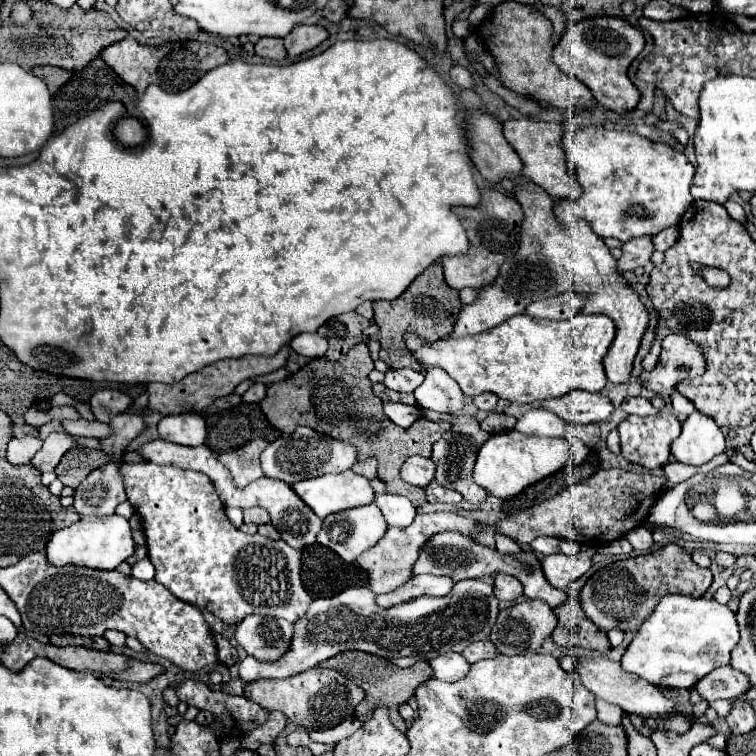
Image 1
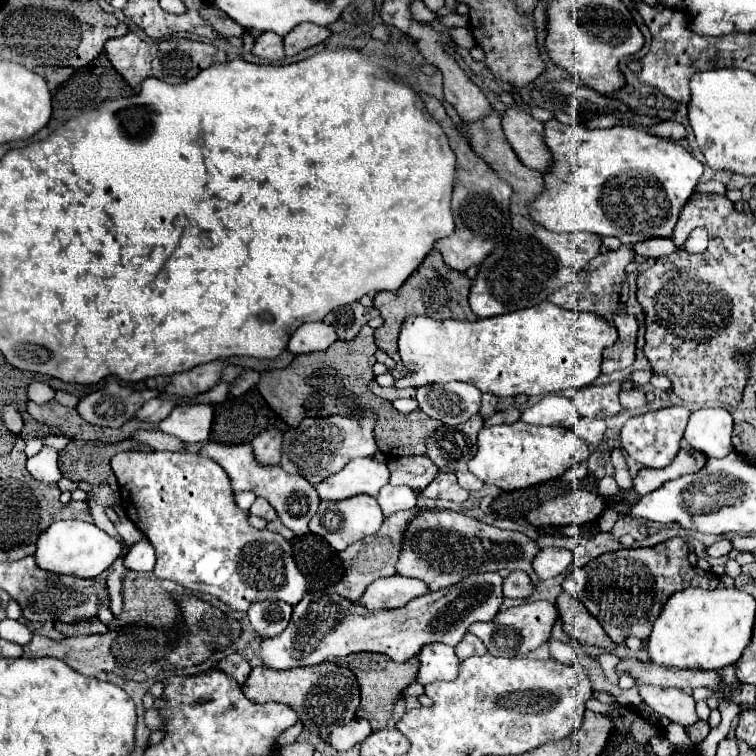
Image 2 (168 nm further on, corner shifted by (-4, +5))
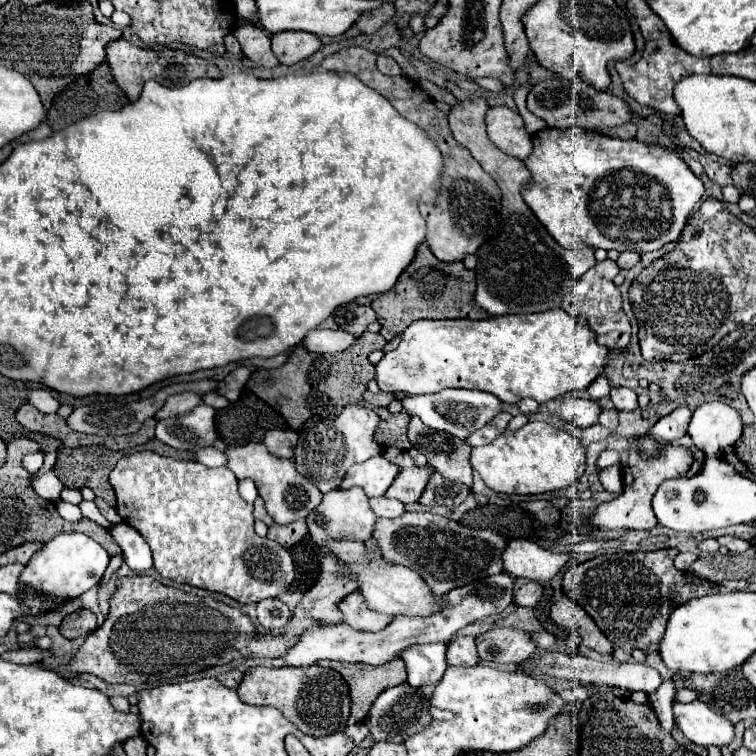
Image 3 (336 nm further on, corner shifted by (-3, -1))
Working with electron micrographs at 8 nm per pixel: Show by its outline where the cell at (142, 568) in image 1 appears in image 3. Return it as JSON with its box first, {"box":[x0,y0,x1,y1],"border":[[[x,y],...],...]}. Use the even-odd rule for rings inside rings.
{"box":[111,522,153,574],"border":[[[121,522],[115,528],[111,528],[111,534],[113,534],[115,542],[121,546],[125,562],[133,572],[145,574],[153,566],[149,544],[143,540],[143,536],[139,532],[135,532],[135,528]]]}

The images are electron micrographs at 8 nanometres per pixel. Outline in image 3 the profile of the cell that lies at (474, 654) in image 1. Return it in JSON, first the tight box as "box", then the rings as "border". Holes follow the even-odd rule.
{"box":[447,636,479,666],"border":[[[457,636],[447,648],[449,666],[475,666],[479,664],[477,646],[473,636]]]}

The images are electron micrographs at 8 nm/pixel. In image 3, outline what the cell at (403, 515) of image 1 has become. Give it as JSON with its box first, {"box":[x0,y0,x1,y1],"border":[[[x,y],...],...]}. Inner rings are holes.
{"box":[369,496,405,518],"border":[[[385,496],[371,498],[369,504],[377,512],[377,516],[381,516],[381,518],[397,518],[397,516],[401,516],[405,512],[405,504],[403,502],[393,500],[393,498],[385,498]]]}

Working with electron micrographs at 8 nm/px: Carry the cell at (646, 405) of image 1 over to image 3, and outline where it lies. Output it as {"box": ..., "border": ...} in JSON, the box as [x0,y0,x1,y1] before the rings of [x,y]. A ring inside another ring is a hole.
{"box":[611,388,639,412],"border":[[[613,388],[611,390],[611,400],[613,400],[613,404],[615,404],[615,408],[617,410],[627,410],[627,412],[631,412],[631,410],[635,410],[635,408],[639,408],[639,404],[637,404],[637,394],[633,392],[633,390],[629,390],[629,388]]]}

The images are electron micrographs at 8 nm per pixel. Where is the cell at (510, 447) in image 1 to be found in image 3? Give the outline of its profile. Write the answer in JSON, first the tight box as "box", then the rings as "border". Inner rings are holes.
{"box":[471,422,585,494],"border":[[[527,422],[515,432],[499,434],[491,444],[473,448],[471,468],[495,492],[543,494],[571,486],[585,472],[585,458],[585,448],[569,432],[547,422]]]}

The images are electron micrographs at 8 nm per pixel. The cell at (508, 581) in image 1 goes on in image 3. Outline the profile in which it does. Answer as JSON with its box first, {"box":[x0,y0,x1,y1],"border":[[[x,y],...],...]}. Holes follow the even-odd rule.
{"box":[513,582,543,606],"border":[[[527,582],[523,584],[519,590],[515,590],[515,596],[513,596],[513,602],[517,606],[535,606],[543,596],[543,588],[541,584],[537,582]]]}

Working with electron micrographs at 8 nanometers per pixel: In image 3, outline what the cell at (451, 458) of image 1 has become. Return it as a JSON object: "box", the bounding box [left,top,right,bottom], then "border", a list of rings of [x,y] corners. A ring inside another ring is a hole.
{"box":[409,418,473,490],"border":[[[411,418],[409,440],[413,446],[427,456],[429,464],[445,478],[455,484],[463,484],[471,490],[473,472],[469,466],[471,446],[465,440],[459,440],[445,432],[435,432],[427,428],[419,418]]]}

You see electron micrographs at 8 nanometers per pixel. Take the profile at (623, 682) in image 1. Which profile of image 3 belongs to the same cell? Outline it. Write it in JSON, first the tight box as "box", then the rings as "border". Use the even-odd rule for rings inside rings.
{"box":[673,700,733,746],"border":[[[695,700],[691,704],[673,704],[673,718],[679,730],[693,742],[701,746],[725,746],[733,740],[733,724],[723,716],[711,712],[707,704]]]}

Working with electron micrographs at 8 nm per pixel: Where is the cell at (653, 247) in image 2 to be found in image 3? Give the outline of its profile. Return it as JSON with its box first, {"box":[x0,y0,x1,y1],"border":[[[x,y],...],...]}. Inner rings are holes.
{"box":[617,252,641,270],"border":[[[621,252],[617,264],[619,264],[619,268],[629,270],[629,268],[633,268],[633,266],[639,262],[639,258],[641,258],[641,256],[639,256],[637,252]]]}

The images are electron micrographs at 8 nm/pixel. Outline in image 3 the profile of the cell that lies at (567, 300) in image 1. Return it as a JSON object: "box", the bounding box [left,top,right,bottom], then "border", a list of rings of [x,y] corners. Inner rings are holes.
{"box":[563,260,631,348],"border":[[[603,260],[597,262],[591,270],[587,270],[577,284],[567,292],[567,296],[563,298],[563,310],[569,312],[571,316],[579,318],[583,316],[591,328],[597,334],[599,344],[607,346],[607,348],[623,348],[629,344],[629,336],[631,336],[631,326],[629,326],[629,318],[625,316],[623,308],[621,308],[621,292],[619,288],[613,284],[613,278],[619,274],[619,266],[613,260]]]}

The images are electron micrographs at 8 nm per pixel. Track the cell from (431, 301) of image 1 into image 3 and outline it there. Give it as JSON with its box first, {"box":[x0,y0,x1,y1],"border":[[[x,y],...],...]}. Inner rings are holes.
{"box":[371,244,489,342],"border":[[[421,244],[419,252],[409,264],[409,268],[403,272],[399,282],[391,292],[385,292],[377,296],[371,302],[371,308],[377,312],[377,320],[381,322],[381,336],[389,342],[395,336],[399,336],[411,322],[415,320],[443,320],[443,318],[471,318],[471,320],[483,320],[489,318],[487,312],[483,312],[475,300],[475,272],[467,270],[463,262],[455,264],[443,264],[435,258],[435,254]]]}

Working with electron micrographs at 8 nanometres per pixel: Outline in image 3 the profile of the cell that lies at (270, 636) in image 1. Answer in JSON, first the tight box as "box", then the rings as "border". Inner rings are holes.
{"box":[257,598,289,630],"border":[[[277,598],[263,600],[263,602],[257,604],[257,620],[267,630],[283,628],[287,624],[287,618],[289,618],[287,606]]]}

